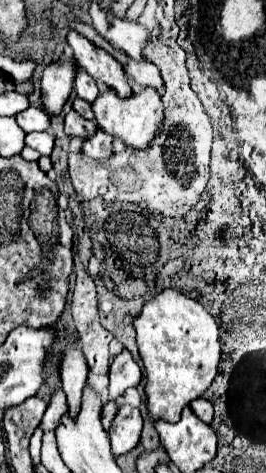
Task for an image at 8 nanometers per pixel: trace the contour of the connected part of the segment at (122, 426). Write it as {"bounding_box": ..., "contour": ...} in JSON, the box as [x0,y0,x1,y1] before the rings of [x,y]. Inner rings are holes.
{"bounding_box":[109,404,143,456],"contour":[[[129,404],[119,406],[119,412],[109,430],[111,450],[115,456],[125,454],[131,448],[135,448],[141,436],[141,426],[143,426],[143,420],[141,420],[139,408],[131,408]]]}

